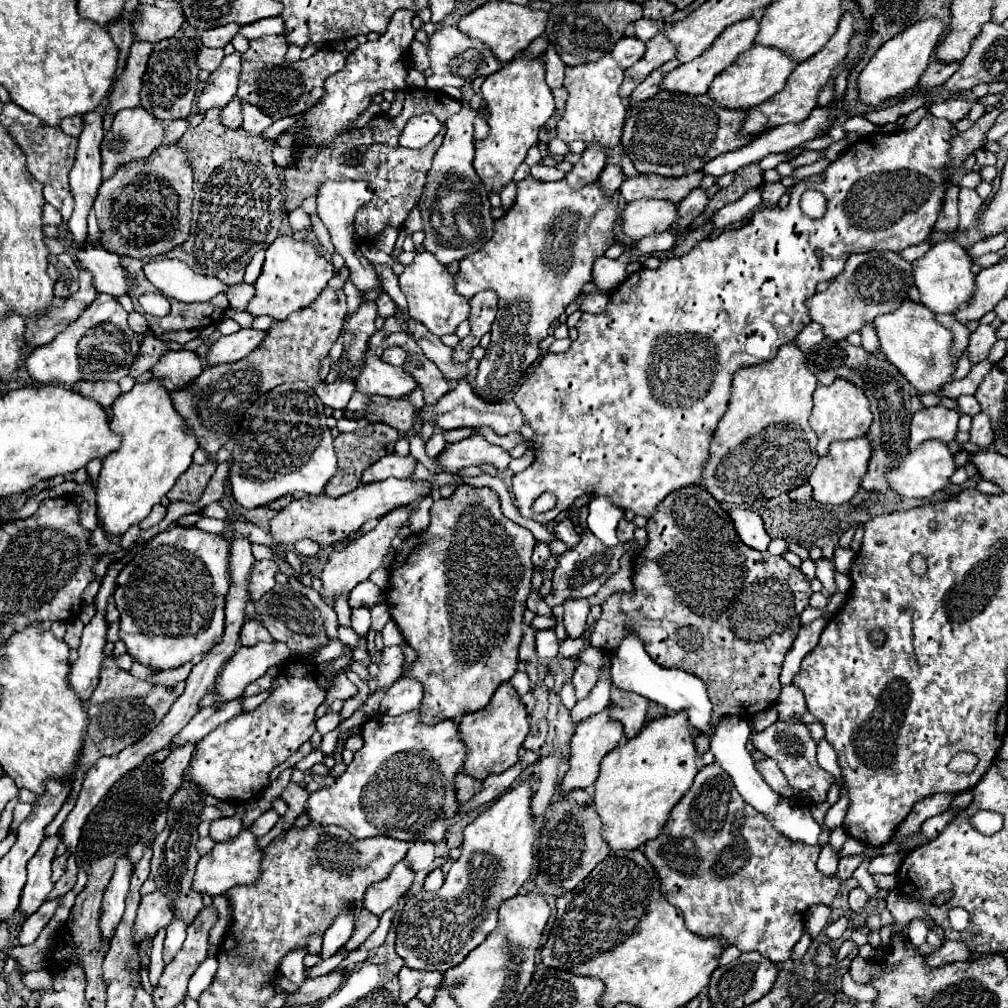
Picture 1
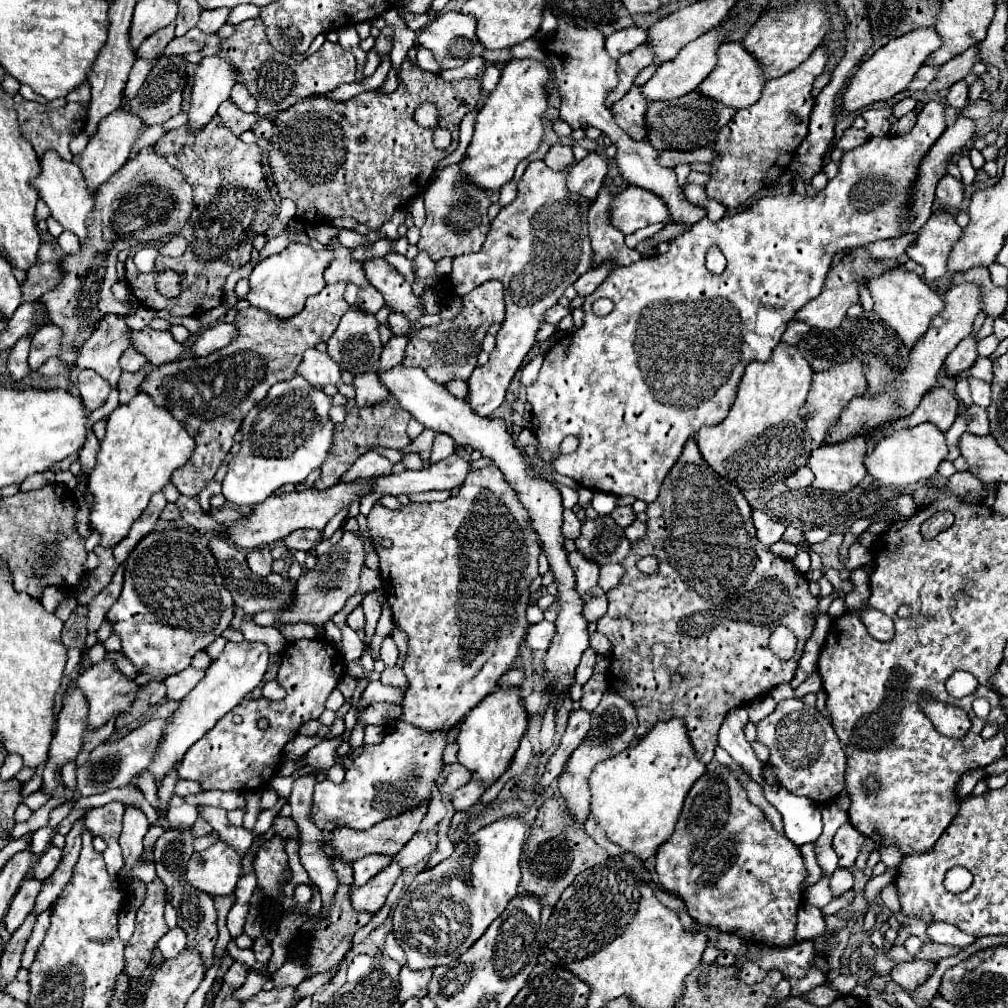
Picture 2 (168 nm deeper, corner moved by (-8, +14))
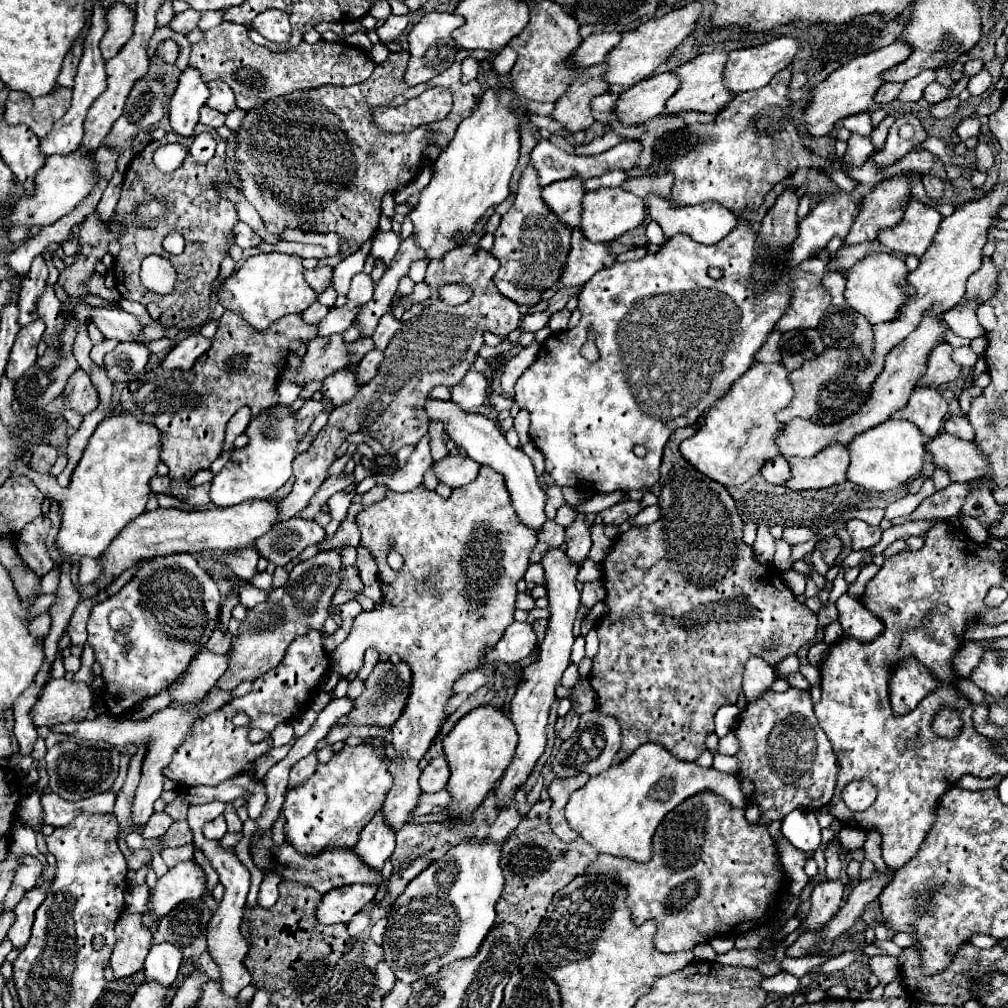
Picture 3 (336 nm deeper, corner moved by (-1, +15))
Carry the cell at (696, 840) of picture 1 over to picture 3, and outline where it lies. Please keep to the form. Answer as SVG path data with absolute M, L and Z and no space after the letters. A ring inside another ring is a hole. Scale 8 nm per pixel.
M704 791L686 799L662 819L652 837L650 861L634 863L612 855L598 855L598 859L586 867L584 875L610 875L626 887L626 905L632 913L632 923L638 927L644 921L654 919L654 947L662 953L676 953L688 951L698 943L712 941L714 937L740 937L770 921L776 915L776 897L782 893L786 881L782 867L776 865L776 853L776 843L772 841L766 825L748 823L744 809L732 807L722 795Z

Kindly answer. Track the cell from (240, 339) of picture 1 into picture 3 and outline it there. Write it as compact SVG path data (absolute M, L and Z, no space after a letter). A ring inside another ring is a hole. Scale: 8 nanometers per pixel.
M192 333L186 339L182 339L160 363L162 369L180 369L190 371L194 361L210 349L210 339L202 337L200 333Z

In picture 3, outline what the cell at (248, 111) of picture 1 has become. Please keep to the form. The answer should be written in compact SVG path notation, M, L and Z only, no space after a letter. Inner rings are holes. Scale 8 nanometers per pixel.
M208 81L208 89L210 89L210 97L208 97L206 105L210 109L216 109L220 113L228 113L230 109L236 107L236 97L224 81Z

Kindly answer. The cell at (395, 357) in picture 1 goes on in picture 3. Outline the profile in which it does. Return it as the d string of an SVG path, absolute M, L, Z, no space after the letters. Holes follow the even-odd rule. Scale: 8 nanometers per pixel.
M372 349L372 351L360 361L360 365L358 365L358 369L356 369L356 383L358 383L358 385L366 385L366 383L374 377L374 373L378 371L378 365L380 365L382 359L384 359L384 353L378 351L378 349Z

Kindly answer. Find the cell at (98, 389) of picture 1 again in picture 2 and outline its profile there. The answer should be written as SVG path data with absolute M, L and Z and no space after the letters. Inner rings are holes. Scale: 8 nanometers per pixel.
M81 370L79 374L79 394L83 396L83 404L89 412L97 410L105 404L107 396L111 392L111 384L95 374L95 370Z

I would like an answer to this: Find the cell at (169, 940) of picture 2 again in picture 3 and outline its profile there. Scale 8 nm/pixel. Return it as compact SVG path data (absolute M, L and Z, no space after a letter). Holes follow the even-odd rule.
M160 943L154 945L146 957L144 963L144 981L156 981L164 987L172 985L172 981L176 979L178 967L182 963L182 953L176 945L172 943Z

